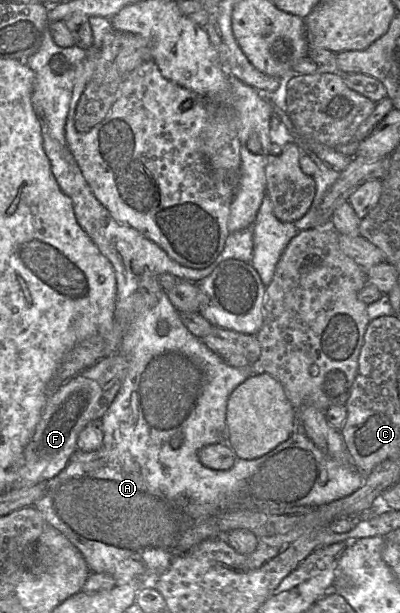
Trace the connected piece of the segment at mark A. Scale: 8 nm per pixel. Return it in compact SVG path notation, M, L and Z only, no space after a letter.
M46 28L44 30L43 40L39 49L23 62L25 62L26 65L34 73L31 102L41 126L43 148L46 156L49 159L51 171L61 191L71 198L74 214L78 224L98 247L101 254L108 259L113 267L117 286L116 315L119 312L130 313L130 317L132 319L131 324L125 336L123 337L118 350L118 352L122 353L127 359L129 367L119 391L117 392L107 411L100 419L102 422L104 434L102 446L98 450L92 452L83 452L76 450L72 454L67 466L58 475L46 482L45 494L34 504L34 507L42 513L42 515L46 518L48 524L54 526L61 533L63 533L79 549L92 572L106 572L111 574L115 579L116 585L123 585L134 581L139 583L140 589L155 588L159 577L169 569L175 558L188 553L203 540L223 536L227 532L238 529L236 527L228 528L226 531L220 529L220 521L227 515L235 513L236 511L280 514L285 510L293 507L304 506L316 508L330 503L334 500L338 500L351 495L363 486L362 484L365 481L365 476L363 476L353 465L343 465L327 456L310 440L310 438L302 431L302 429L295 429L287 440L280 443L273 450L259 458L240 459L237 457L232 467L227 470L213 470L205 467L200 462L198 453L201 448L207 445L224 442L226 440L227 405L231 393L237 386L243 383L252 374L261 373L263 371L259 369L258 360L255 363L248 365L246 368L237 368L228 365L220 355L213 352L206 344L203 343L201 339L194 336L182 322L179 311L169 300L166 291L162 288L158 281L158 277L163 273L169 273L181 280L186 280L197 284L199 281L209 276L213 270L225 260L237 259L244 262L251 262L254 248L253 225L246 229L230 233L226 239L224 249L216 261L205 268L194 269L183 266L174 261L163 249L146 238L138 230L116 220L107 210L107 208L105 208L97 200L95 195L92 193L92 189L84 179L73 155L68 148L65 139L65 124L75 82L77 64L88 57L92 52L92 47L89 49L83 49L76 44L70 47L61 47L57 45L54 42L49 29Z

